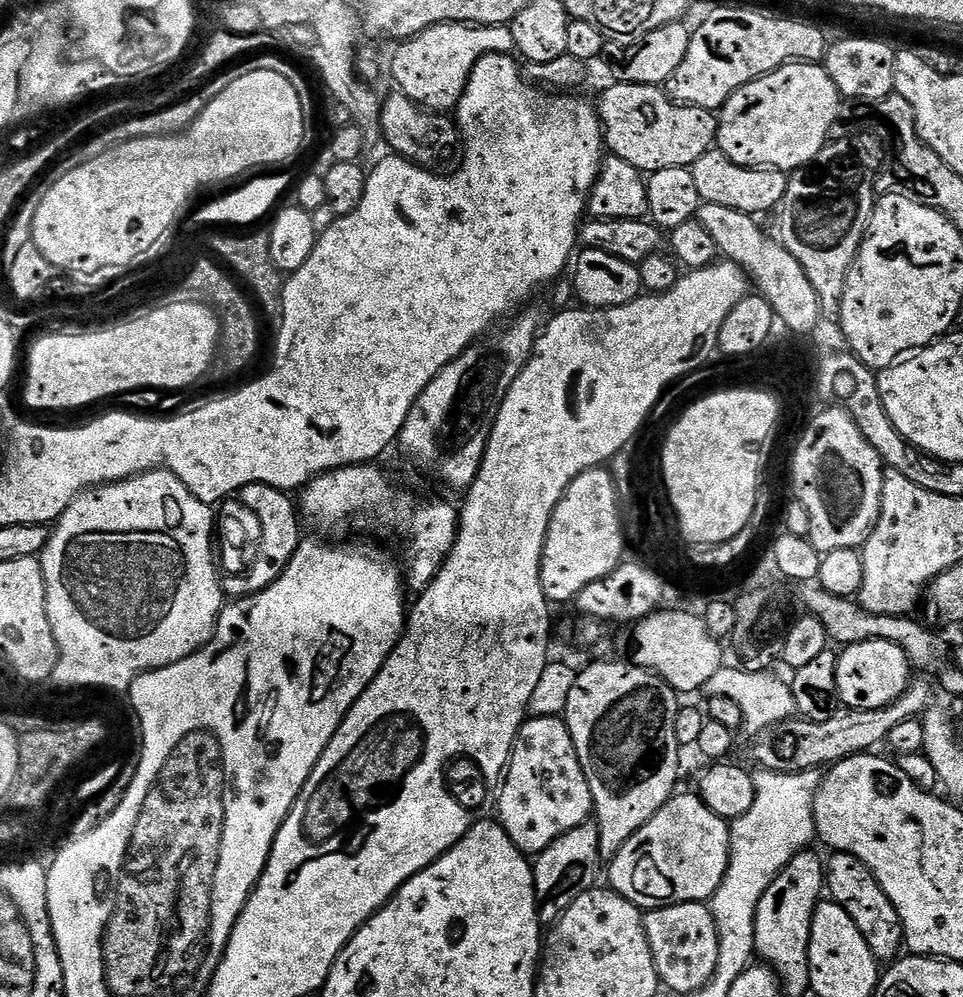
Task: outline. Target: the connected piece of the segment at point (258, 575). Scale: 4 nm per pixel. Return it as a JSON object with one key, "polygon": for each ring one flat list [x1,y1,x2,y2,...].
{"polygon":[[250,483,240,489,238,498,256,514,256,518,261,524,261,540,258,542,258,547,256,547,248,566,248,574,250,572,249,589,260,591,266,586,272,585,289,564,294,550,297,549,302,539,302,533,300,533,302,522,293,497,278,488,270,487,269,484]]}

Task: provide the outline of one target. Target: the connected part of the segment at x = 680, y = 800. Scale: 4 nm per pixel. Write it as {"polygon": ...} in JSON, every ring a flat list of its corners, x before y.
{"polygon":[[677,794,638,830,618,850,618,854,610,862,606,876,609,876,612,891,617,892,622,898,634,902,641,910,665,908,671,904,699,904,711,901,713,894,718,890,722,878,728,869,732,833,729,821,722,819,710,806,705,804,699,795,683,796]]}

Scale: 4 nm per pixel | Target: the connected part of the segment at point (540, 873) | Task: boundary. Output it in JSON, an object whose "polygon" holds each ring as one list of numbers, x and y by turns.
{"polygon":[[596,822,574,826,566,834,562,834,546,850,535,857,532,864,532,877,536,887,536,913,540,915,540,923,551,926,559,920,560,915,582,894,597,887,599,876,602,876,600,859,600,825]]}

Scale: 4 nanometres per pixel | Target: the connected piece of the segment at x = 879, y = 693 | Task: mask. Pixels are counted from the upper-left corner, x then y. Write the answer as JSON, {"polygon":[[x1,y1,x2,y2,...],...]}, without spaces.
{"polygon":[[871,640,847,645,837,655,838,694,841,705,851,710,878,710,901,696,914,679,914,669,908,655,894,642]]}

